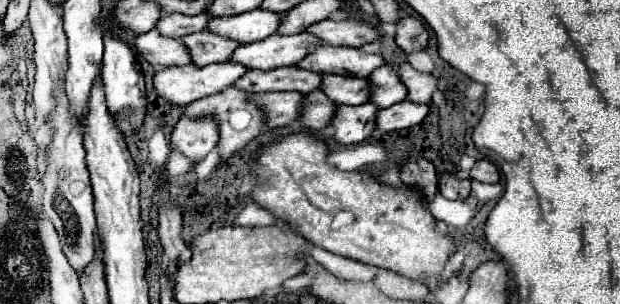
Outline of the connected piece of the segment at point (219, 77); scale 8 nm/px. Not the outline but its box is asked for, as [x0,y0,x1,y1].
[154,62,246,106]

